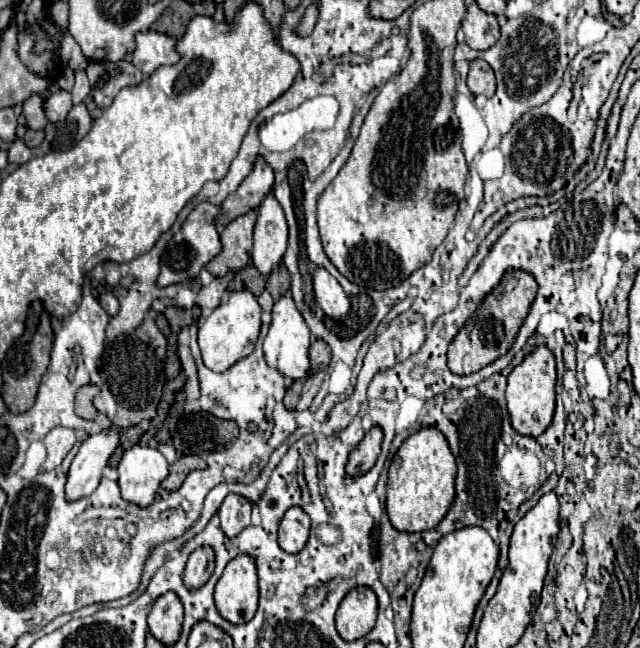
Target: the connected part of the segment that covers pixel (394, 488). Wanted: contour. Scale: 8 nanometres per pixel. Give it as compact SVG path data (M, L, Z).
M424 428L402 442L396 456L392 458L388 472L386 510L390 522L400 532L426 532L440 524L448 514L454 492L457 465L446 438L436 428Z

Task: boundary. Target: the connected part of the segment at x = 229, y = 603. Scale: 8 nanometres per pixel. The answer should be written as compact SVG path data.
M246 554L230 560L214 590L214 602L232 624L246 624L258 608L258 576L254 560Z

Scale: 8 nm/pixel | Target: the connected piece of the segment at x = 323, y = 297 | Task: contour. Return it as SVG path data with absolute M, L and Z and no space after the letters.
M316 268L314 274L314 296L322 312L334 322L346 322L350 314L350 298L342 290L336 278L332 278L324 268Z

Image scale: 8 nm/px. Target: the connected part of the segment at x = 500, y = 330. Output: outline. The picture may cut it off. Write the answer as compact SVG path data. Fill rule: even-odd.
M508 272L502 284L488 296L488 300L474 312L474 316L464 324L448 348L448 368L458 376L468 376L488 366L496 358L504 356L514 340L516 332L528 316L528 308L536 298L536 280L526 272Z

